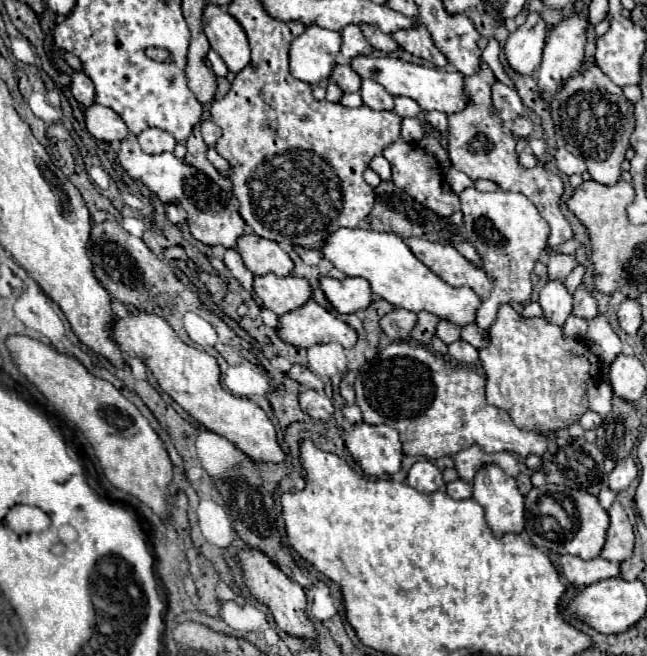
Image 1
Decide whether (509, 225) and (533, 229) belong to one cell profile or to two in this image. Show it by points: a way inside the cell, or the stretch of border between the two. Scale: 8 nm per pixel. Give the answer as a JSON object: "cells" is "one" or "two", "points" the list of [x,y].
{"cells":"one","points":[[522,224]]}

